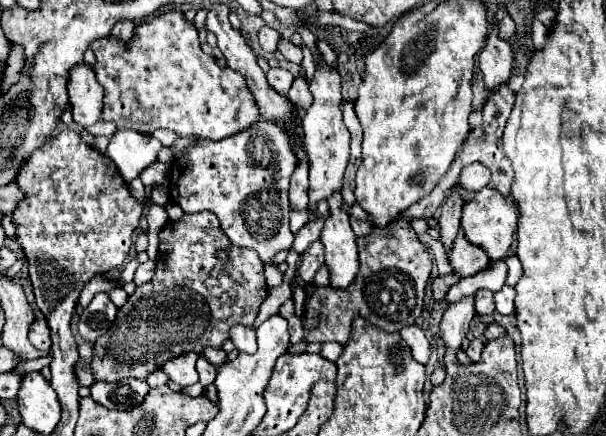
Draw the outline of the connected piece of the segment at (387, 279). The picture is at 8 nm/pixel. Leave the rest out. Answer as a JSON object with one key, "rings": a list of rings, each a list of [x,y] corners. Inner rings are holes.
{"rings":[[[396,220],[388,228],[374,228],[370,236],[358,238],[360,272],[348,288],[318,286],[308,294],[304,304],[304,342],[338,342],[350,338],[350,324],[356,316],[364,316],[374,326],[386,332],[398,332],[416,322],[422,312],[422,298],[430,280],[432,260],[426,246],[418,240],[408,222]]]}

